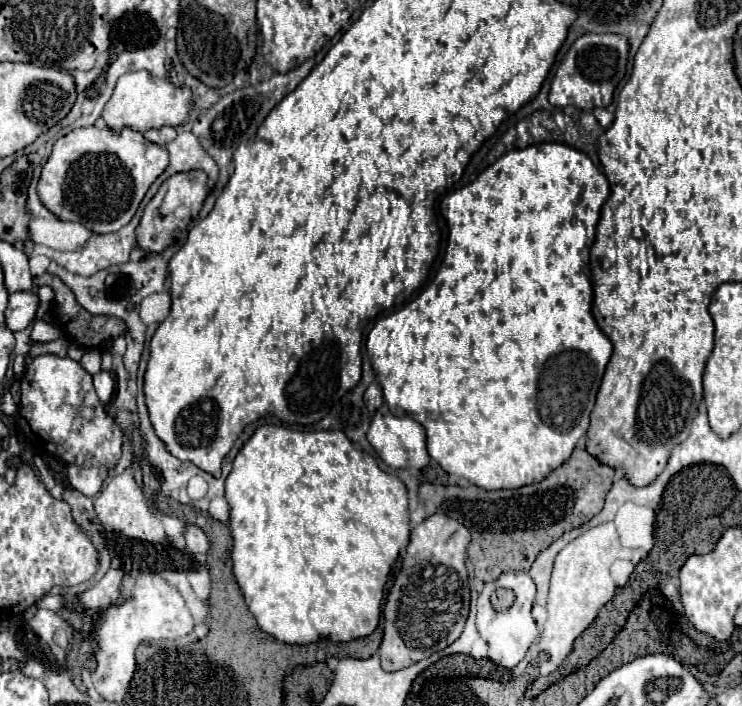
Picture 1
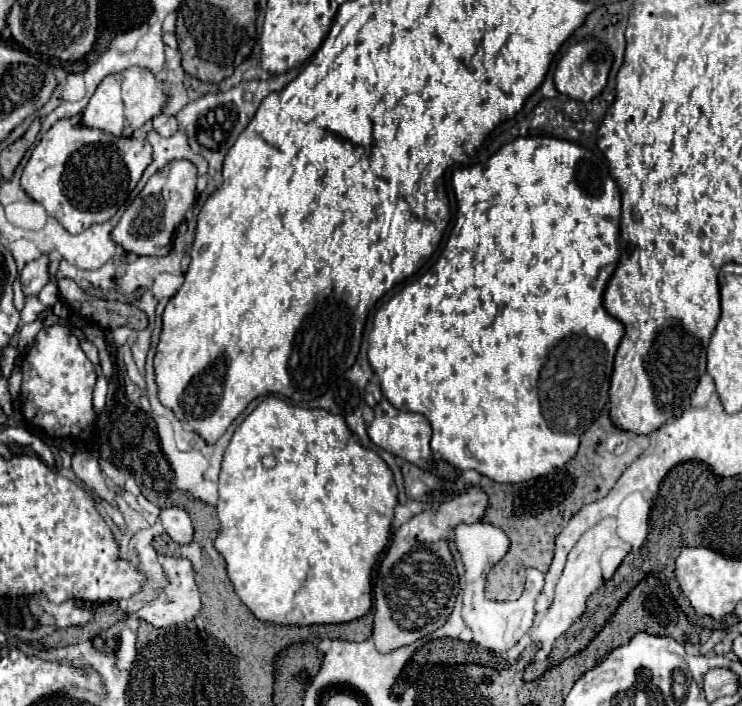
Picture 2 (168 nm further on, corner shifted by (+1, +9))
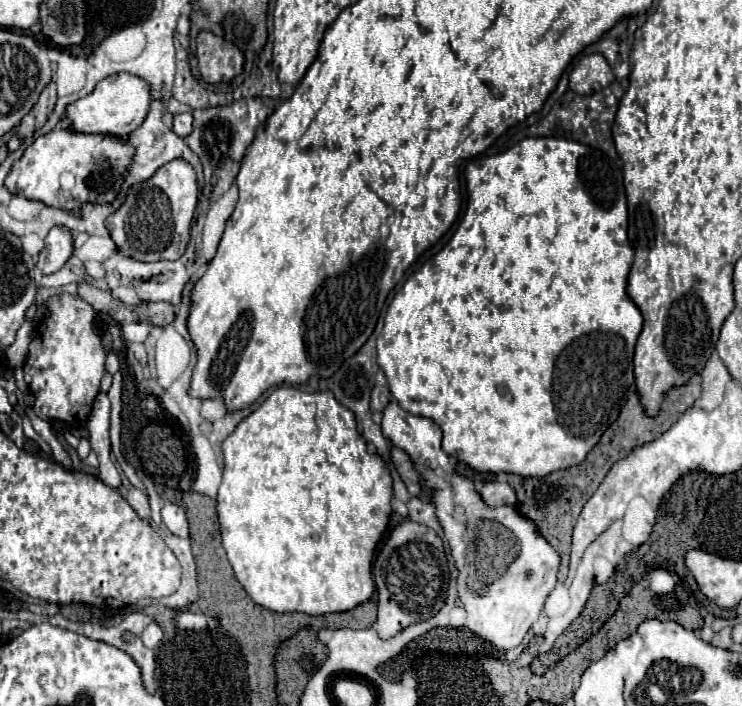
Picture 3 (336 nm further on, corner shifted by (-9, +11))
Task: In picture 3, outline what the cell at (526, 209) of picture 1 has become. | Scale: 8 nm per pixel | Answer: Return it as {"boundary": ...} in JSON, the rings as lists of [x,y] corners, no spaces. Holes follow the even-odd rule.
{"boundary":[[[530,137],[530,139],[524,139],[520,141],[518,145],[514,145],[512,149],[508,149],[506,153],[500,153],[500,155],[494,155],[494,157],[488,157],[478,161],[470,161],[466,165],[466,187],[468,187],[468,207],[466,207],[466,213],[464,213],[464,219],[460,221],[456,233],[452,235],[452,239],[446,243],[446,247],[434,255],[430,261],[426,261],[422,265],[420,271],[416,271],[406,283],[404,287],[394,295],[388,311],[386,311],[386,319],[384,319],[384,328],[380,337],[376,341],[376,362],[380,365],[380,369],[384,371],[386,379],[388,379],[388,387],[390,387],[390,393],[392,397],[404,405],[404,409],[408,409],[410,413],[420,413],[424,417],[432,417],[440,429],[444,431],[444,439],[442,439],[442,449],[456,457],[458,461],[470,465],[470,467],[478,472],[482,473],[514,473],[514,475],[522,475],[522,477],[546,477],[554,471],[560,471],[560,469],[568,469],[572,465],[578,465],[586,459],[588,451],[598,443],[600,435],[604,433],[604,429],[608,429],[608,425],[612,425],[612,421],[616,421],[618,413],[620,413],[620,407],[622,407],[622,401],[624,397],[628,395],[628,389],[634,385],[634,377],[632,377],[632,357],[634,357],[634,343],[636,343],[640,331],[642,331],[642,315],[640,315],[640,309],[630,301],[630,297],[626,295],[626,277],[628,277],[628,271],[630,271],[630,265],[632,265],[632,247],[628,245],[628,239],[626,239],[626,229],[628,229],[628,211],[626,211],[626,195],[624,195],[624,185],[622,185],[622,167],[618,165],[618,161],[610,159],[608,155],[602,155],[598,149],[592,149],[588,145],[582,145],[578,141],[568,141],[568,139],[556,139],[556,137]]]}

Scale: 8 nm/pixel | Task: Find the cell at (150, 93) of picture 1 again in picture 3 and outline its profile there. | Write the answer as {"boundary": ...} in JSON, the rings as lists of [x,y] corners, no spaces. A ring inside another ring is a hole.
{"boundary":[[[116,73],[102,79],[88,97],[68,105],[66,119],[70,121],[72,129],[78,133],[104,133],[128,139],[128,135],[144,123],[150,111],[150,103],[152,103],[152,93],[150,85],[144,79],[130,73]]]}

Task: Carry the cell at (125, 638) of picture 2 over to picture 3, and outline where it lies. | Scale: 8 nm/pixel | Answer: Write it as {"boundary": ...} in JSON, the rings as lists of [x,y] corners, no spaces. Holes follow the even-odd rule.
{"boundary":[[[150,623],[150,625],[142,631],[142,643],[144,643],[148,649],[158,647],[160,639],[162,639],[162,629],[160,629],[156,623]]]}

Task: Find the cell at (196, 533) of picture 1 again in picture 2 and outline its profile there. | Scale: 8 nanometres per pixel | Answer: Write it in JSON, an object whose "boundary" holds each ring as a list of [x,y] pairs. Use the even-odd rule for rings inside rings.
{"boundary":[[[180,507],[162,509],[160,519],[162,519],[164,531],[170,535],[172,541],[176,541],[180,545],[186,545],[186,543],[192,541],[192,535],[194,535],[192,521],[190,521],[190,515],[184,509],[180,509]]]}

